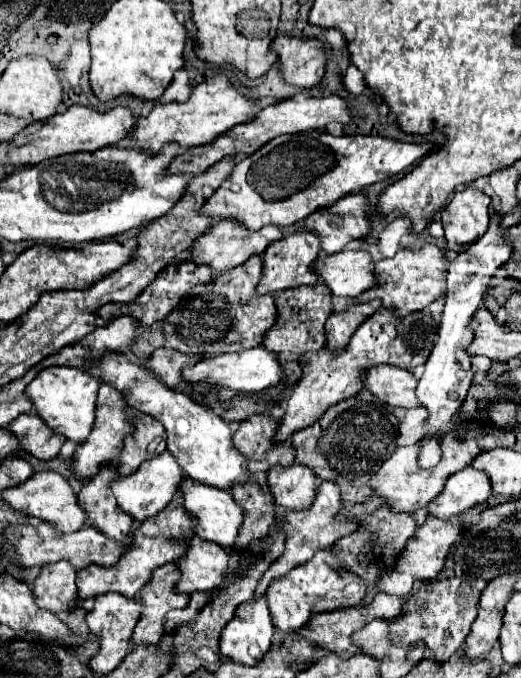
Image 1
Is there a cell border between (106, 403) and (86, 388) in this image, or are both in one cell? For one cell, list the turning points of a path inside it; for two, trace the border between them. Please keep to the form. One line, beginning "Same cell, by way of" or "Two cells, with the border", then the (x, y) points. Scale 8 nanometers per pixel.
Two cells, with the border (78, 445), (86, 441), (86, 439), (90, 437), (91, 430), (94, 430), (96, 401), (98, 391), (100, 388), (100, 383)

